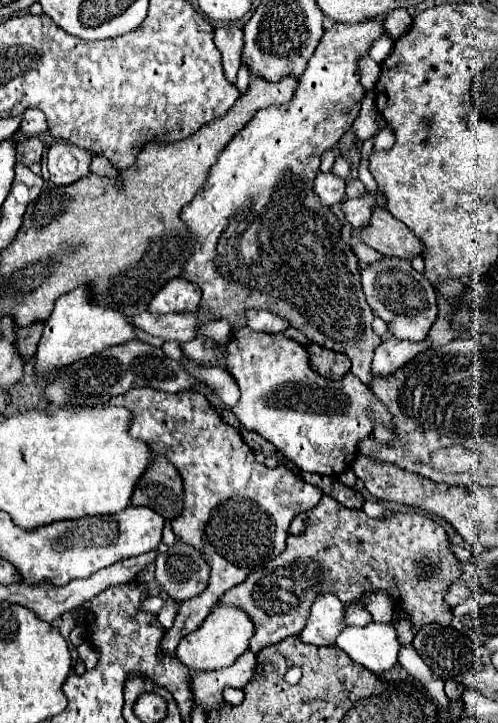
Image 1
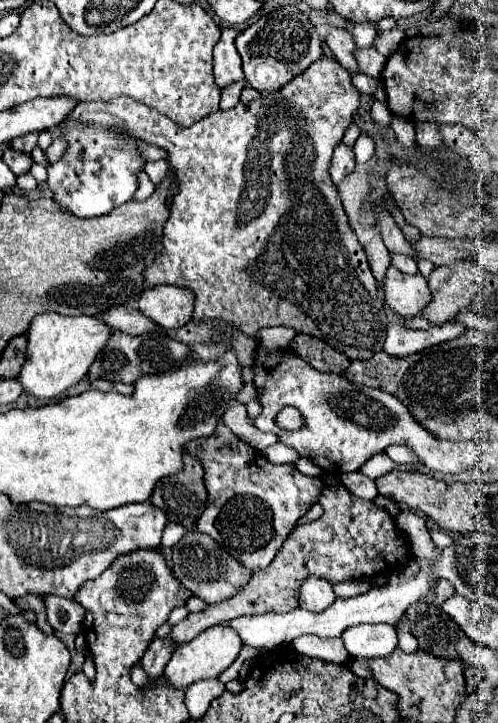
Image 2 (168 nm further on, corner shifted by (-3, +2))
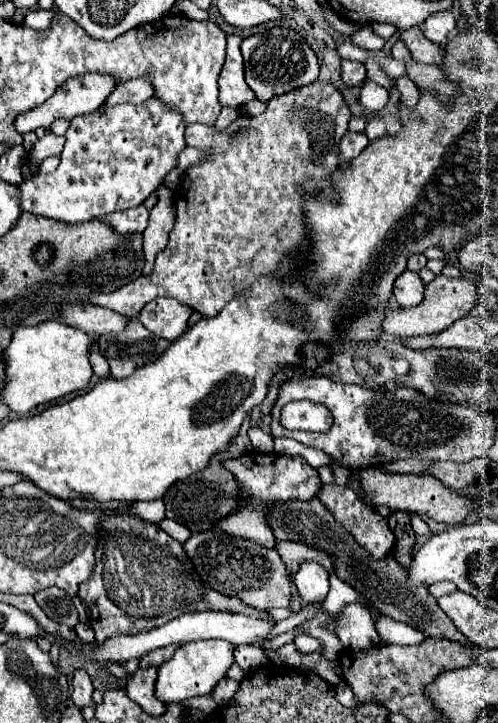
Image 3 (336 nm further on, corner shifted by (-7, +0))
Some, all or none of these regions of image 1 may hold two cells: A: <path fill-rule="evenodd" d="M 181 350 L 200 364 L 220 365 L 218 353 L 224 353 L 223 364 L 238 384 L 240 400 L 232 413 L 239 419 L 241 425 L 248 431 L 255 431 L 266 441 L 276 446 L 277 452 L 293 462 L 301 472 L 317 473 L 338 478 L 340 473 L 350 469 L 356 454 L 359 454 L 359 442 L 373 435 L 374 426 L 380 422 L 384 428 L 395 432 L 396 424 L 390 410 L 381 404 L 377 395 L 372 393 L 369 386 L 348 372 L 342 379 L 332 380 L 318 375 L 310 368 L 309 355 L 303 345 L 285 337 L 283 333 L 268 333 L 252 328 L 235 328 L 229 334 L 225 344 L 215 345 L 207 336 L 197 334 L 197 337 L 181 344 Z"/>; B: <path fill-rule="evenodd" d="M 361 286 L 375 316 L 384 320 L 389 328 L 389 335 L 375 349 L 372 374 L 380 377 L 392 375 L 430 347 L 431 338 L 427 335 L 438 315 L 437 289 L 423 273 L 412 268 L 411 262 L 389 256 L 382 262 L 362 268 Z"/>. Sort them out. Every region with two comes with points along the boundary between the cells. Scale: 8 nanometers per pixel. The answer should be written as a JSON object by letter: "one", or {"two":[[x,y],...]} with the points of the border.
{"A":"one","B":{"two":[[389,335],[413,341],[422,340],[427,336]]}}

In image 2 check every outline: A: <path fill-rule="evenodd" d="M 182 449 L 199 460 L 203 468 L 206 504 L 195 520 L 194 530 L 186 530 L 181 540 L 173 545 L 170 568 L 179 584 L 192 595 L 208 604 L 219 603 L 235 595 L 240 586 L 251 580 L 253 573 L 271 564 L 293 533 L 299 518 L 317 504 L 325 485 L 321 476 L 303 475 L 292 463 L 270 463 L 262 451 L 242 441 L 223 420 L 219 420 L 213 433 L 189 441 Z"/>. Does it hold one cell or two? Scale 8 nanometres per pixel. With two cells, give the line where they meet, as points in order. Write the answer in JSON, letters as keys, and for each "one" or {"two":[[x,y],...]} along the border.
{"A":{"two":[[194,531],[203,532],[213,539],[251,574]]}}

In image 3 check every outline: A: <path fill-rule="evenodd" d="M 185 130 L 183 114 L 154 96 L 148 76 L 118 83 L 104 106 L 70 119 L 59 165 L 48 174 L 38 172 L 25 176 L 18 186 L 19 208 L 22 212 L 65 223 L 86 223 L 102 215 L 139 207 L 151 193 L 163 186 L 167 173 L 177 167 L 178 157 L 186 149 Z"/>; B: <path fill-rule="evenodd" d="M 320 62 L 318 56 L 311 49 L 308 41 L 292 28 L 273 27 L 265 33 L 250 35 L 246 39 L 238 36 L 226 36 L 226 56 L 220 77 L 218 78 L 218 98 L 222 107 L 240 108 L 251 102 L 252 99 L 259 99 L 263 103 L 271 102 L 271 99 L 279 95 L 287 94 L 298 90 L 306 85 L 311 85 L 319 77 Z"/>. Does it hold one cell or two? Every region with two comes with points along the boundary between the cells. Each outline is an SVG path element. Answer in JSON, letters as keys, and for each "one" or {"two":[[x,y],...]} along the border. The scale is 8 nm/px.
{"A":{"two":[[153,96],[149,96],[140,103],[118,102],[104,106]]},"B":{"two":[[242,40],[239,47],[243,59],[243,78],[256,98]]}}

